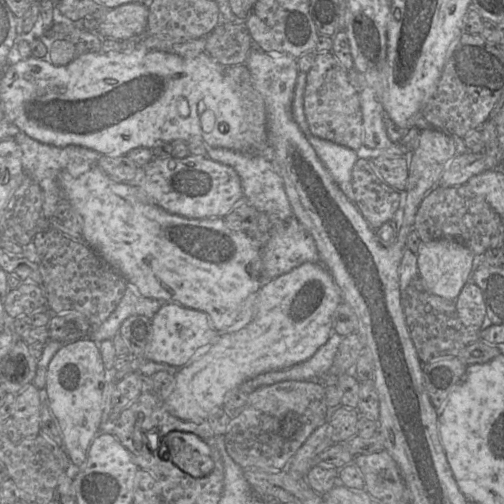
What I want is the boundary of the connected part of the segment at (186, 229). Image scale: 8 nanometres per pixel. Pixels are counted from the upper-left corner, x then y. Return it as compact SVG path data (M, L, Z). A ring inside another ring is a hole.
M97 165L87 171L80 172L76 176L71 176L68 172L62 172L59 176L59 184L65 199L71 203L80 217L83 241L93 248L113 269L119 272L127 283L135 285L143 296L154 298L164 303L176 303L189 309L202 311L207 314L211 326L216 331L240 331L250 322L256 297L261 288L262 257L260 247L247 233L230 229L223 218L186 218L167 212L153 203L139 187L114 181Z

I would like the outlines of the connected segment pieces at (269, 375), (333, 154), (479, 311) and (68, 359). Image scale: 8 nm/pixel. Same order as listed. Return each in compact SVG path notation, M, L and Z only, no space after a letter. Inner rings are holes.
M332 332L328 341L322 345L309 359L297 363L289 368L273 370L259 374L240 387L240 391L250 394L255 389L275 384L281 381L310 381L325 379L329 374L343 337Z
M307 127L305 138L331 174L341 191L354 203L352 170L359 159L357 151L313 135Z
M472 281L464 285L455 299L455 305L458 316L465 327L483 327L487 323L482 291Z
M82 338L65 343L51 359L46 373L44 390L49 407L60 427L63 450L80 467L87 458L89 447L99 432L103 413L105 366L97 342Z

